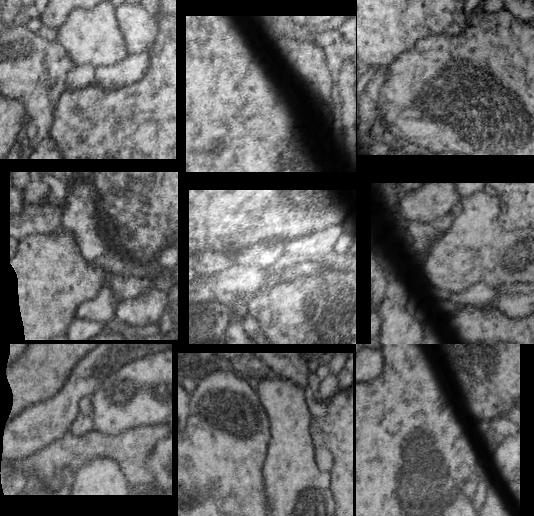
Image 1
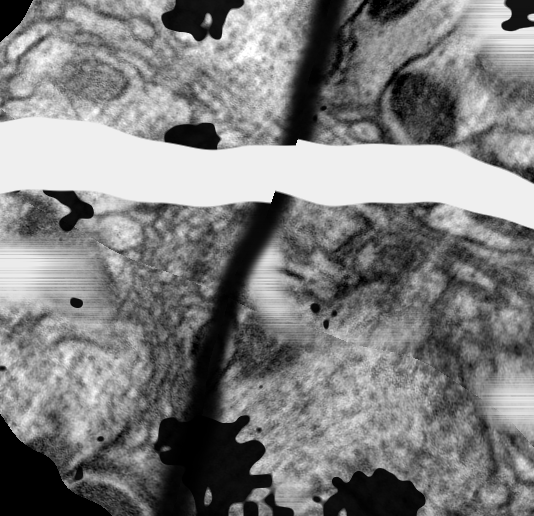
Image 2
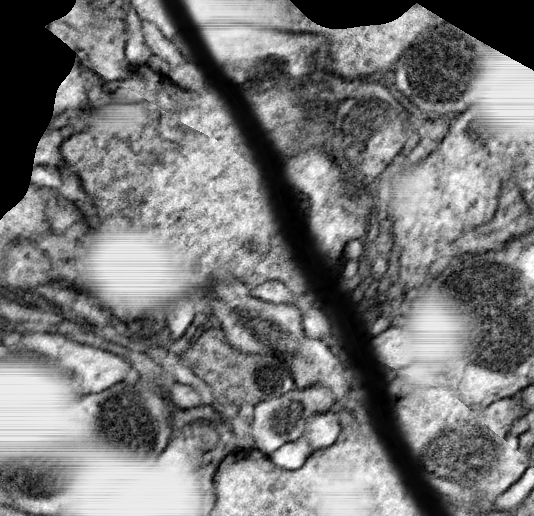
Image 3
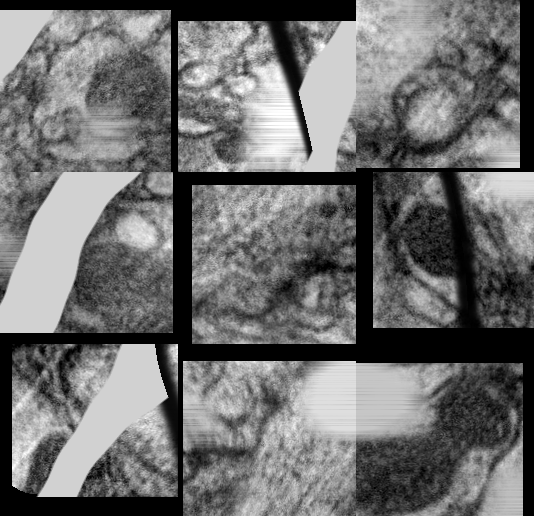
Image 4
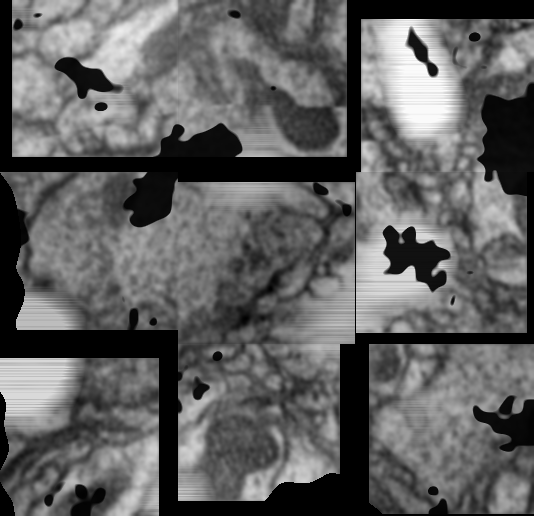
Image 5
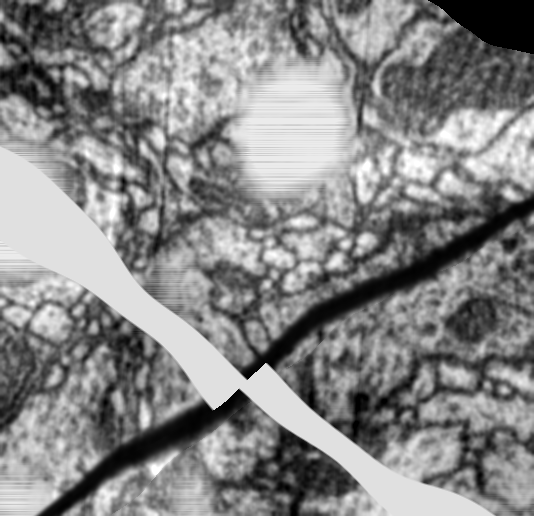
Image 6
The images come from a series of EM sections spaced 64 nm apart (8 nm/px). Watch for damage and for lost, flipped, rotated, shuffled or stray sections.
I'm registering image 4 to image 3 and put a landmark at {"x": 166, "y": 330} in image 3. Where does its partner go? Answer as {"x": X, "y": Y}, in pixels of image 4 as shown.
{"x": 302, "y": 309}

